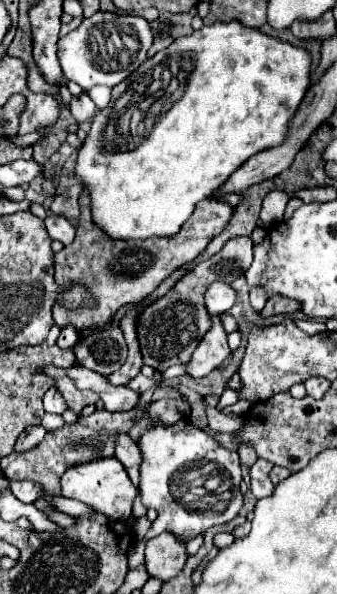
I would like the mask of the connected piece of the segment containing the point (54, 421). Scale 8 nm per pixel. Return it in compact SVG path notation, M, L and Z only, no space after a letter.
M45 413L45 417L43 417L41 425L45 427L45 431L55 431L55 429L63 427L63 425L65 425L65 421L63 421L63 417L61 417L61 415L53 415L53 413Z

